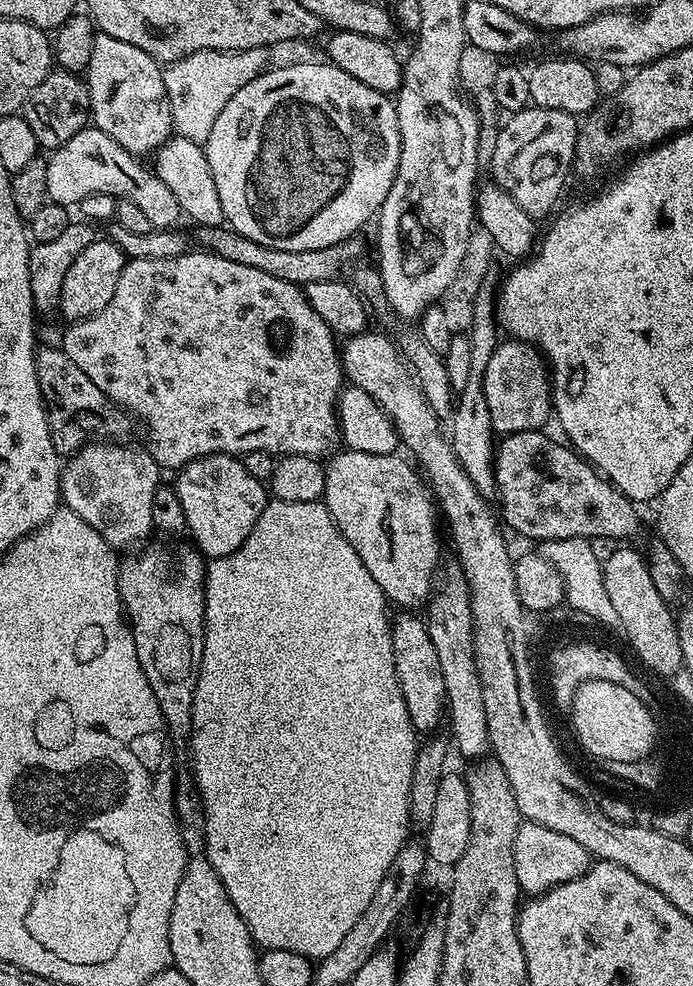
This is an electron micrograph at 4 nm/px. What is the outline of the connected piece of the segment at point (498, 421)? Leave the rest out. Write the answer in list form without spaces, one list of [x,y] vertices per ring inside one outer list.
[[[515,338],[500,342],[487,363],[484,386],[492,431],[496,434],[538,432],[547,420],[553,419],[550,369],[533,345]]]

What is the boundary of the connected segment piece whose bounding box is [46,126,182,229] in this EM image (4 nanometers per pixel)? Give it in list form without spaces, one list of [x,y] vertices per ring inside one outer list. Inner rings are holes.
[[[89,126],[83,128],[70,142],[61,148],[55,149],[47,157],[48,169],[46,170],[46,190],[48,200],[54,204],[72,206],[90,194],[110,194],[121,201],[138,206],[145,212],[153,229],[172,228],[179,220],[182,213],[178,206],[178,198],[158,178],[155,171],[143,168],[138,161],[132,160],[133,153],[127,148],[118,146],[110,134],[100,128]]]

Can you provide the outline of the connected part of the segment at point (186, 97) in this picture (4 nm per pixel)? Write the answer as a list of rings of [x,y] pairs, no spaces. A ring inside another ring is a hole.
[[[288,39],[271,45],[264,45],[258,48],[248,48],[241,50],[219,50],[208,49],[198,51],[192,55],[184,56],[175,63],[164,68],[163,81],[166,84],[167,97],[170,98],[172,125],[175,133],[192,141],[195,144],[203,145],[210,136],[210,131],[214,128],[215,119],[222,112],[226,103],[242,88],[249,84],[254,78],[260,76],[261,72],[268,68],[285,69],[286,66],[306,66],[325,63],[325,51],[315,45],[316,42],[304,39]]]

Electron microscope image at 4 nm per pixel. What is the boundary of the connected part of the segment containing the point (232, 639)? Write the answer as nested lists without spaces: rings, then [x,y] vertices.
[[[275,498],[269,499],[258,522],[254,522],[254,530],[250,530],[246,542],[242,542],[242,546],[238,546],[238,550],[225,556],[217,556],[207,565],[204,574],[204,643],[207,648],[202,654],[200,670],[196,674],[196,689],[192,703],[192,719],[198,725],[199,731],[200,728],[204,731],[204,764],[194,768],[194,779],[196,787],[200,789],[200,801],[204,804],[208,861],[212,863],[212,869],[218,874],[222,886],[226,886],[226,894],[230,898],[230,902],[236,907],[238,914],[242,914],[252,939],[261,949],[286,950],[299,956],[307,956],[313,962],[319,962],[326,954],[338,950],[342,938],[346,938],[346,934],[350,934],[354,922],[358,922],[358,918],[362,918],[362,910],[366,910],[366,906],[370,906],[370,898],[374,898],[374,890],[378,890],[378,882],[382,882],[382,878],[390,870],[390,862],[394,862],[394,854],[398,854],[398,850],[409,839],[408,799],[410,798],[411,776],[415,770],[418,733],[410,722],[410,714],[406,710],[406,702],[402,698],[402,690],[398,686],[396,667],[394,666],[394,650],[392,649],[392,625],[390,615],[388,616],[389,605],[385,603],[384,599],[384,591],[378,586],[378,582],[374,582],[374,578],[370,578],[370,570],[366,570],[366,566],[362,566],[362,558],[358,558],[358,554],[354,554],[354,546],[350,546],[350,542],[346,542],[344,535],[336,529],[328,507],[320,500],[282,502]]]

